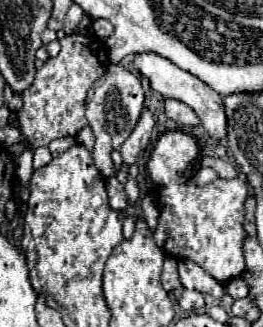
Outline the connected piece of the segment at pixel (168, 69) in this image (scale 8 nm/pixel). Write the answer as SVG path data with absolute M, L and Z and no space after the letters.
M137 53L133 59L133 67L147 77L149 85L153 91L161 93L165 99L177 99L183 101L185 105L189 105L197 117L201 119L201 125L205 127L205 131L213 137L213 139L223 139L227 135L227 121L225 121L225 111L223 111L223 99L217 91L213 91L209 85L205 85L201 79L197 79L195 75L179 69L175 63L171 63L169 59L157 55L157 53Z

